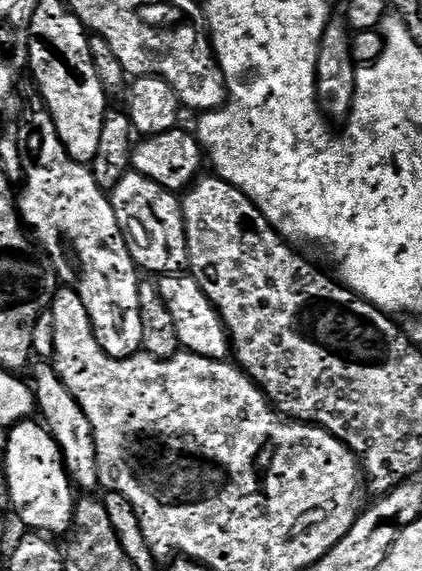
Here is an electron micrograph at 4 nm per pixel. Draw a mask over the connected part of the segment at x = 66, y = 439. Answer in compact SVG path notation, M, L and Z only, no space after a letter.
M39 363L35 369L33 388L38 412L40 414L43 412L42 420L45 422L45 427L53 435L53 439L63 453L63 463L67 467L67 474L70 475L72 482L80 490L83 488L83 491L98 490L100 488L99 464L97 463L97 447L91 434L91 424L89 419L85 419L85 411L81 411L77 399L73 399L65 383L61 383L54 364Z

